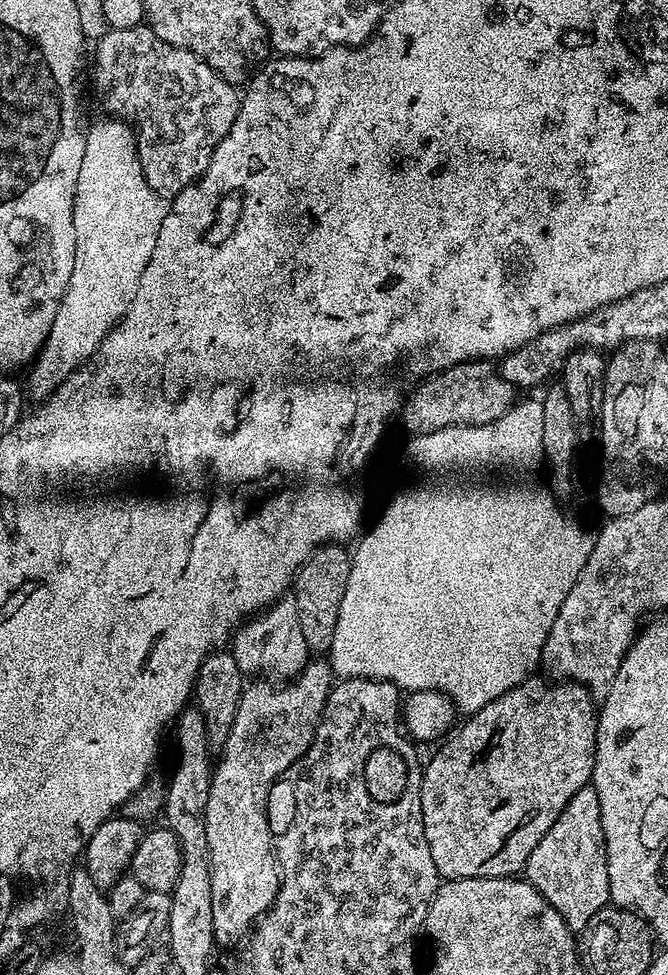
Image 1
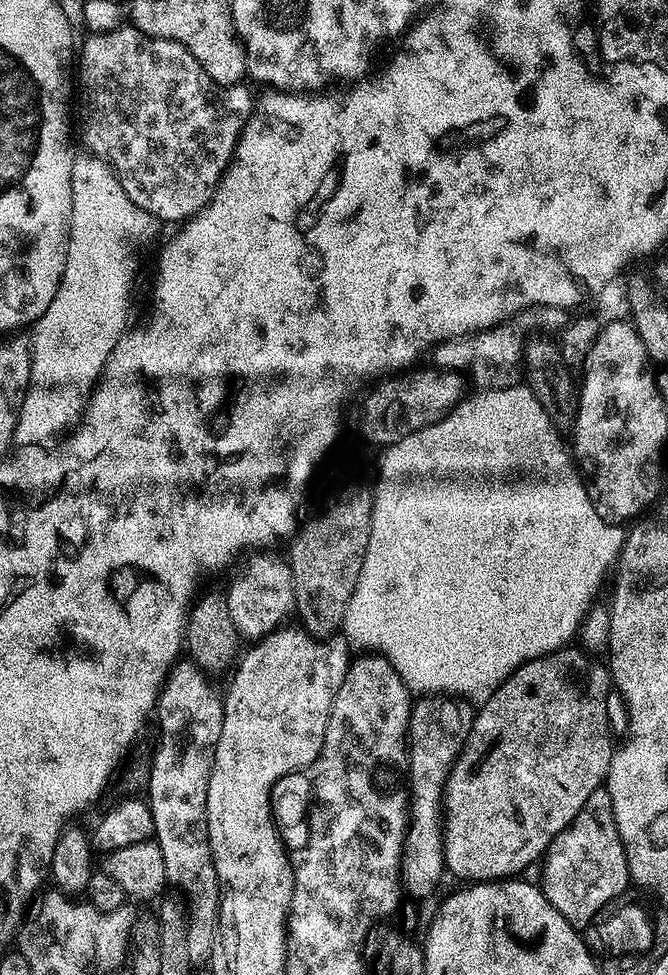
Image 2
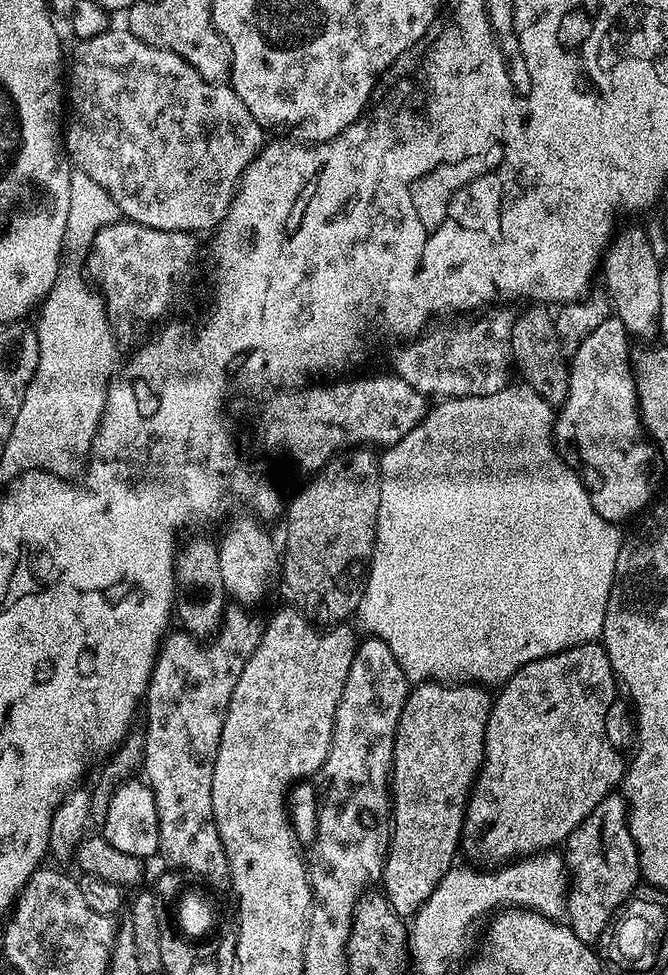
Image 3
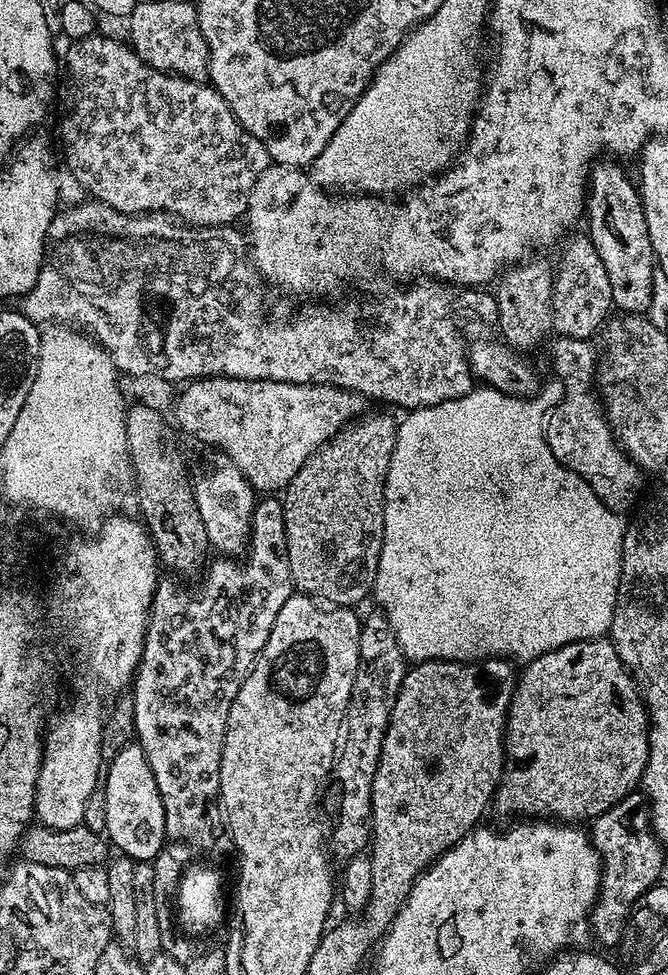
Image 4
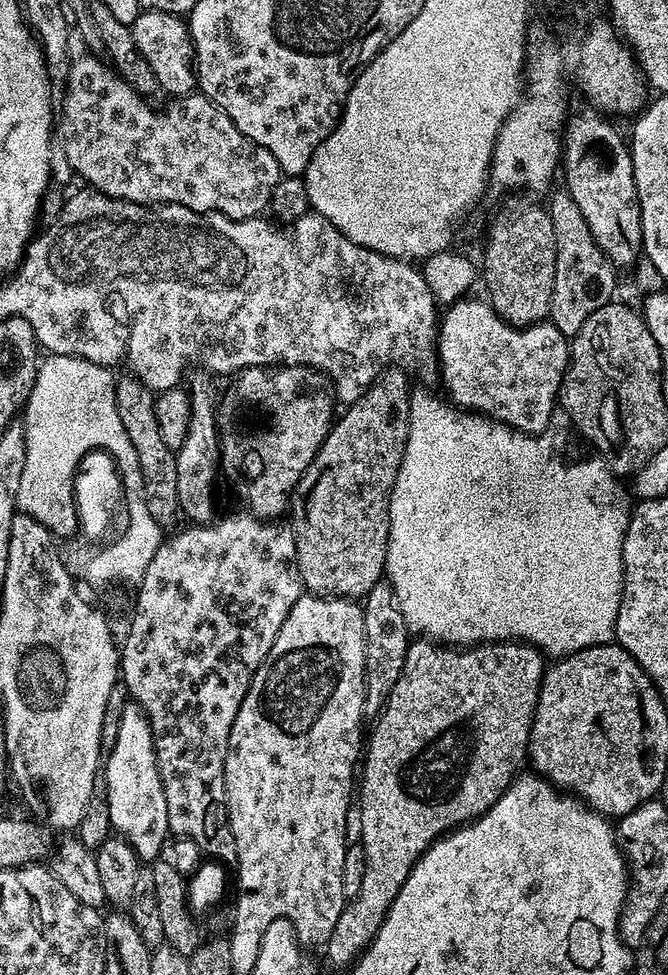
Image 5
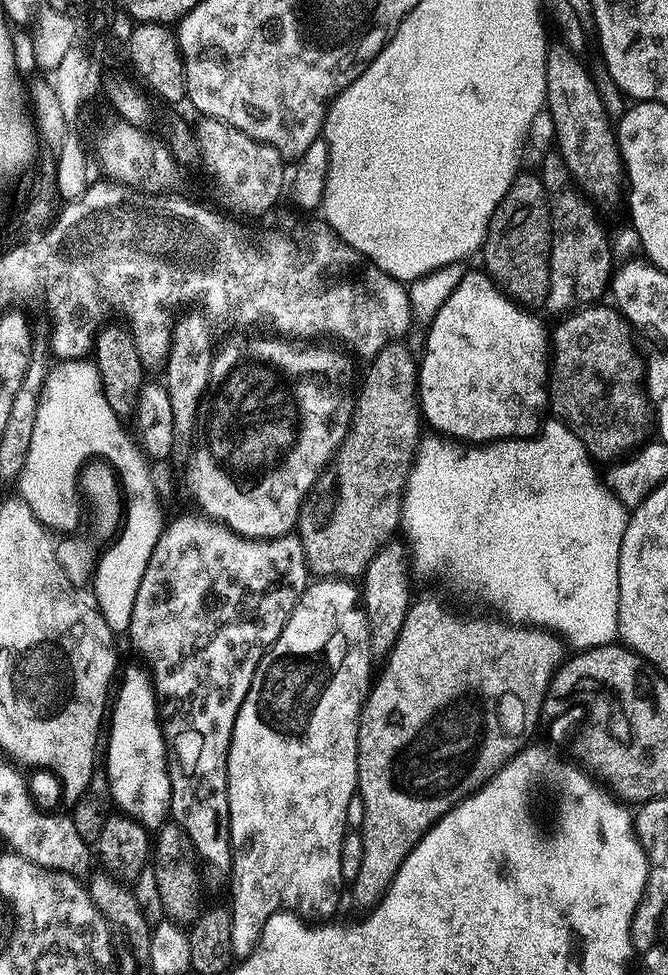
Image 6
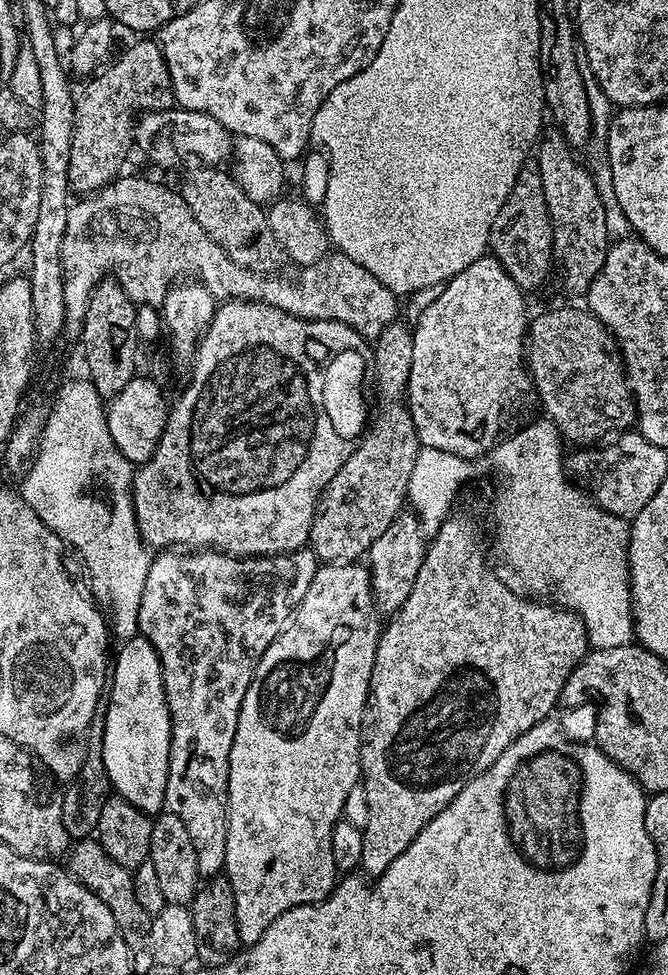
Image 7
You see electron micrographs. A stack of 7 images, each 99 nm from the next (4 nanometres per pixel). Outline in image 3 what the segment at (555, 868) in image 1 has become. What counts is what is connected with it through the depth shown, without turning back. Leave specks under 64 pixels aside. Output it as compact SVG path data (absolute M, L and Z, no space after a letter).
M623 795L602 798L602 802L598 802L586 818L582 818L582 822L564 841L562 855L570 881L566 923L583 944L595 945L617 910L629 903L636 883L642 880L640 855L628 829L628 801Z

